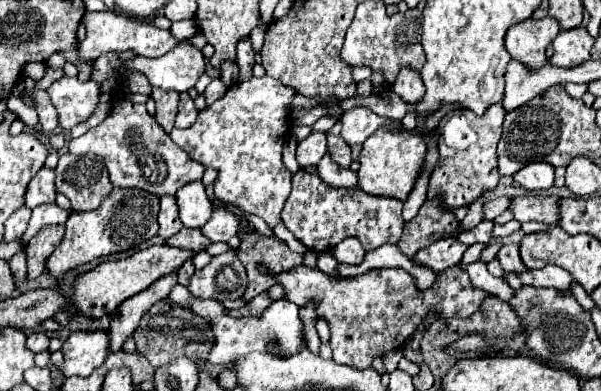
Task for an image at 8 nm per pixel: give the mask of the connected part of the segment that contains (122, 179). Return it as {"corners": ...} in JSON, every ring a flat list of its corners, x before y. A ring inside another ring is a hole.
{"corners":[[126,100,116,104,100,126,90,128,80,138,72,138,68,150,74,156,86,152,102,156,110,172,110,182,116,188,142,188,156,196,174,196,184,184,202,180,206,170,172,142,172,138,148,114,144,104,132,104]]}

